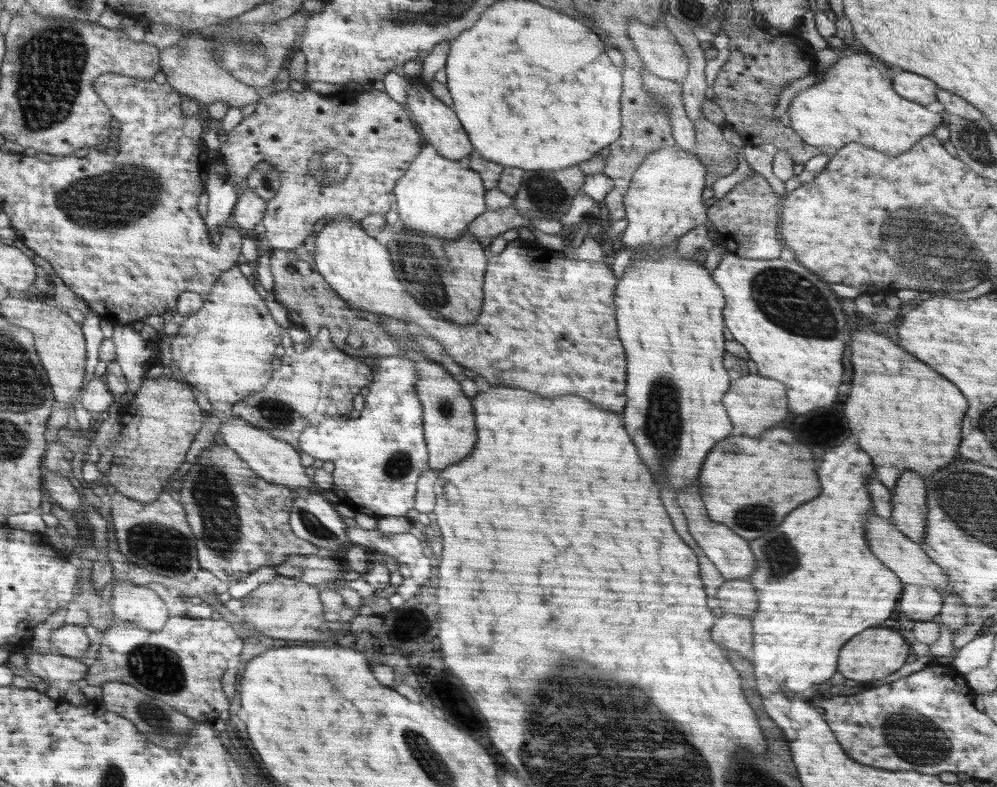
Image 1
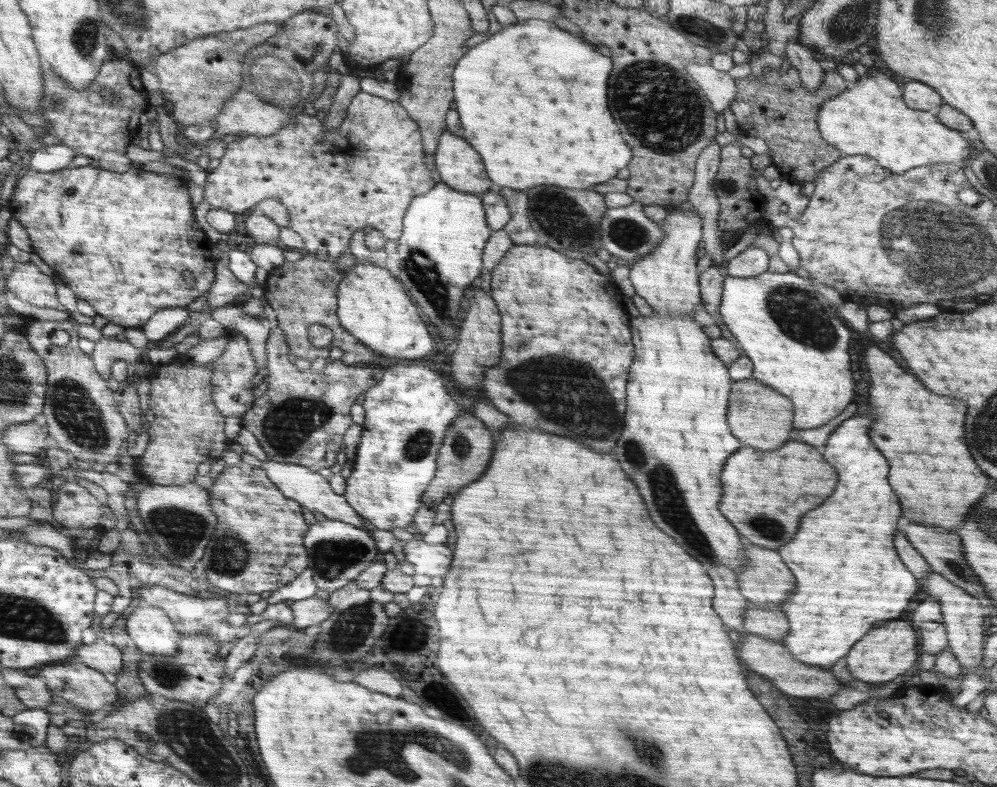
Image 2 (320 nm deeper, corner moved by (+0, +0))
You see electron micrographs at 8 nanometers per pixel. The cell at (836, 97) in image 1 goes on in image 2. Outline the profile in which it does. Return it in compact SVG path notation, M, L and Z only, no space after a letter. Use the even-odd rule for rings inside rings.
M884 74L860 78L856 88L826 101L818 111L820 136L843 156L870 156L894 174L927 164L967 162L973 149L967 135L948 128L928 111L914 110L903 99L902 88Z

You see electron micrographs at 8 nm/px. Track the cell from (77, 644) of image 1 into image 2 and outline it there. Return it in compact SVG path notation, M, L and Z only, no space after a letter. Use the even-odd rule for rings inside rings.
M99 638L96 642L85 644L74 651L79 662L103 673L112 683L116 680L116 675L122 672L122 650L110 644L107 639Z

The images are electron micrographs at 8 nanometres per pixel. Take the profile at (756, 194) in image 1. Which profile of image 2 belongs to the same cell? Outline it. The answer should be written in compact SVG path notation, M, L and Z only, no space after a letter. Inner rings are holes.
M750 245L728 261L727 274L736 278L752 278L766 272L768 267L769 254Z

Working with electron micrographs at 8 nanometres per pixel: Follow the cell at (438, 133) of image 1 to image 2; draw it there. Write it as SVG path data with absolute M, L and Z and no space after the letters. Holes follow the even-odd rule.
M449 131L440 136L439 148L433 154L435 168L440 171L438 180L456 191L484 197L494 182L487 175L479 152Z

